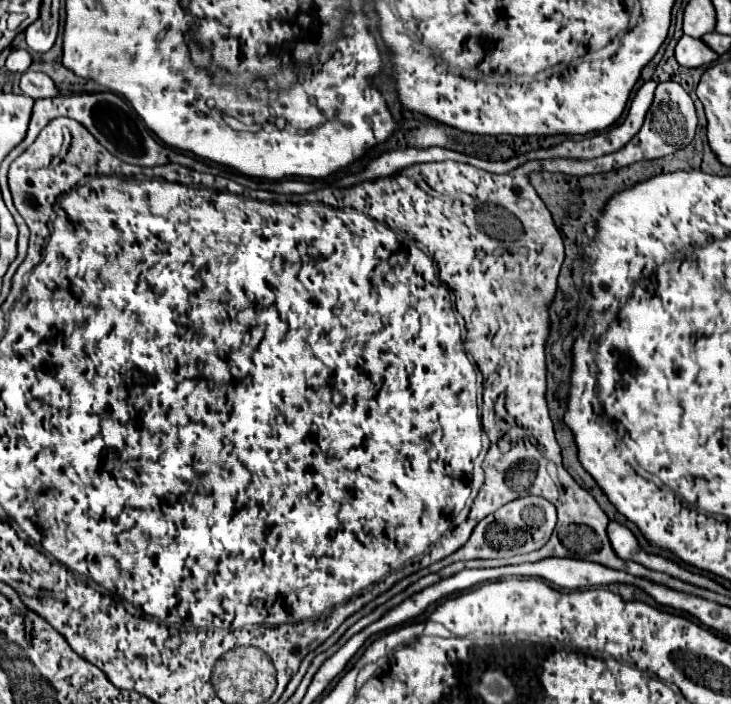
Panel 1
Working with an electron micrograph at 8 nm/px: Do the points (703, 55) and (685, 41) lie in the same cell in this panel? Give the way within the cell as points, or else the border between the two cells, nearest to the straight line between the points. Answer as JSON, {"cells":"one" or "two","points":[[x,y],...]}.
{"cells":"one","points":[[694,50]]}

